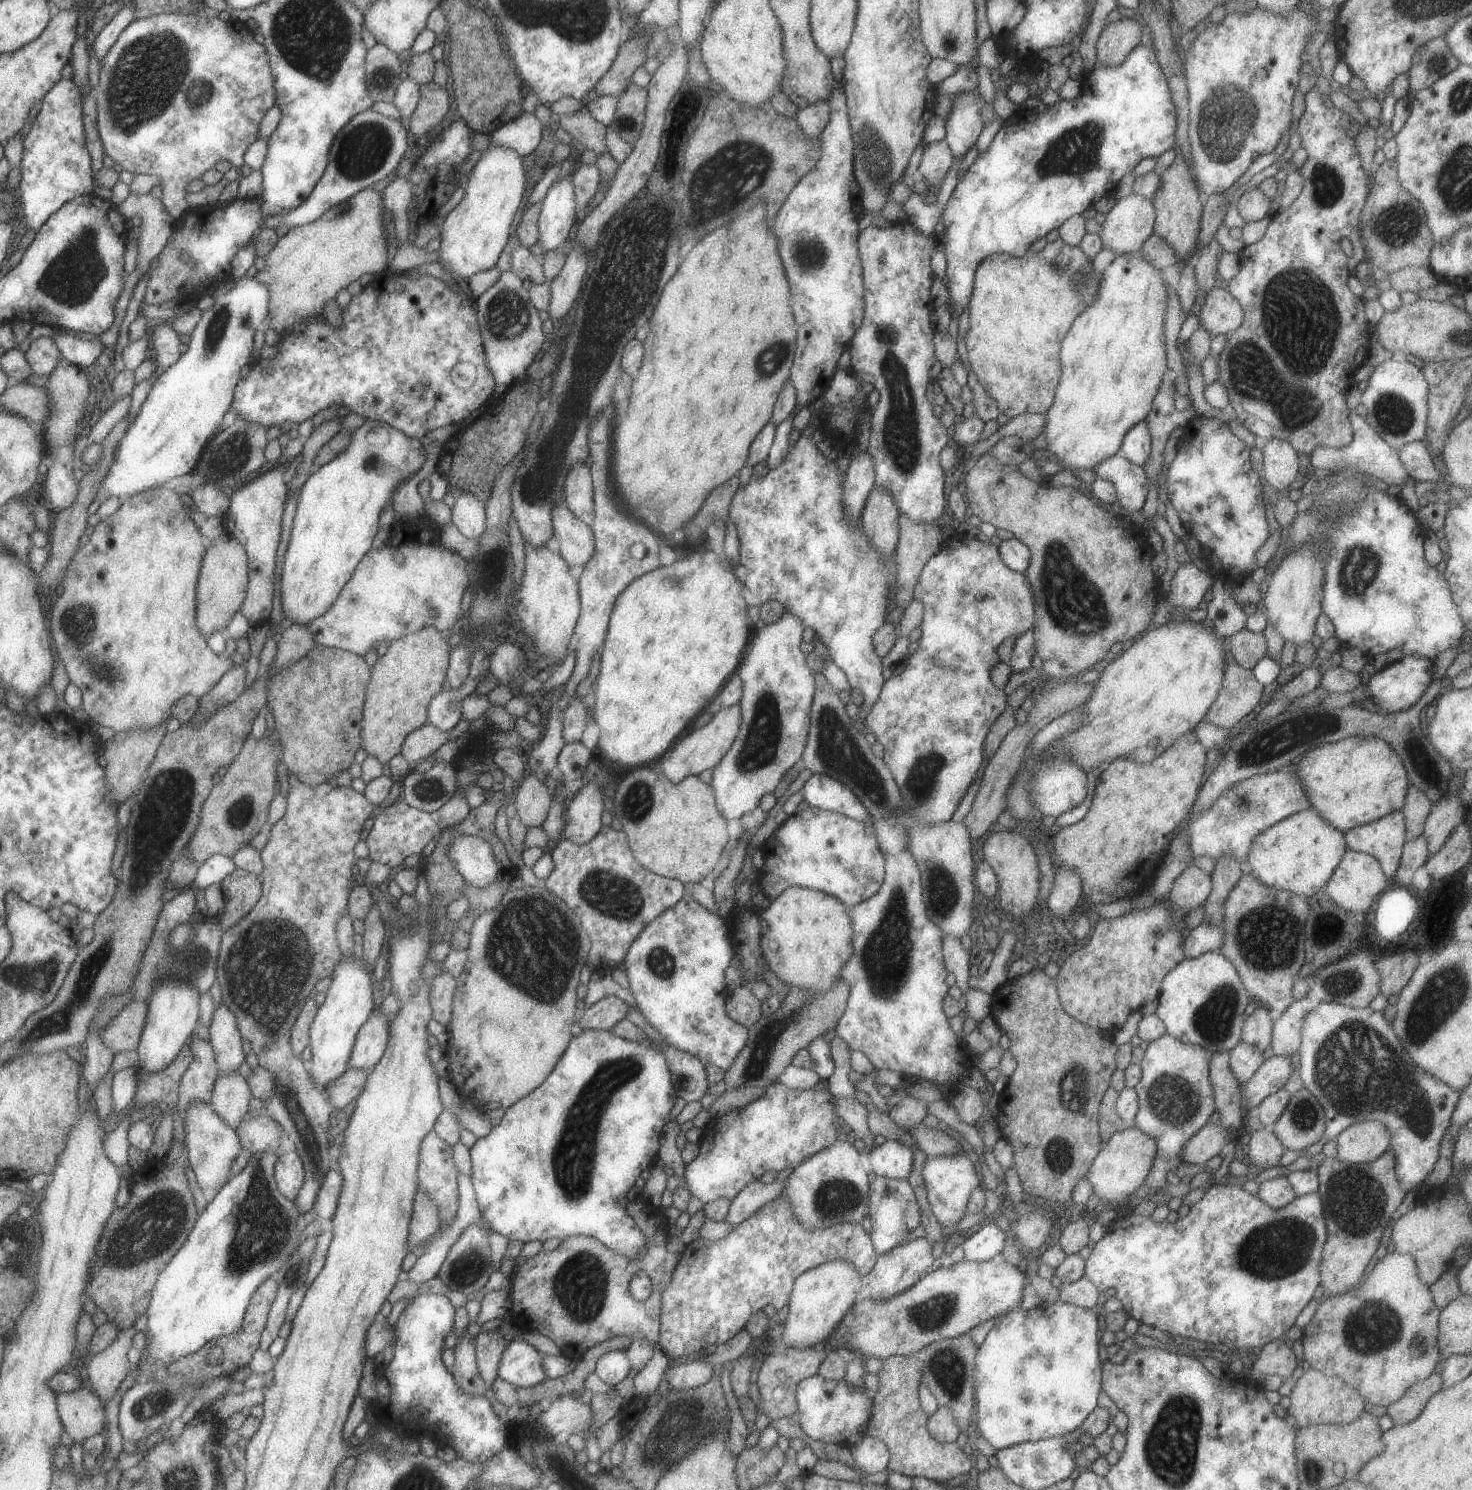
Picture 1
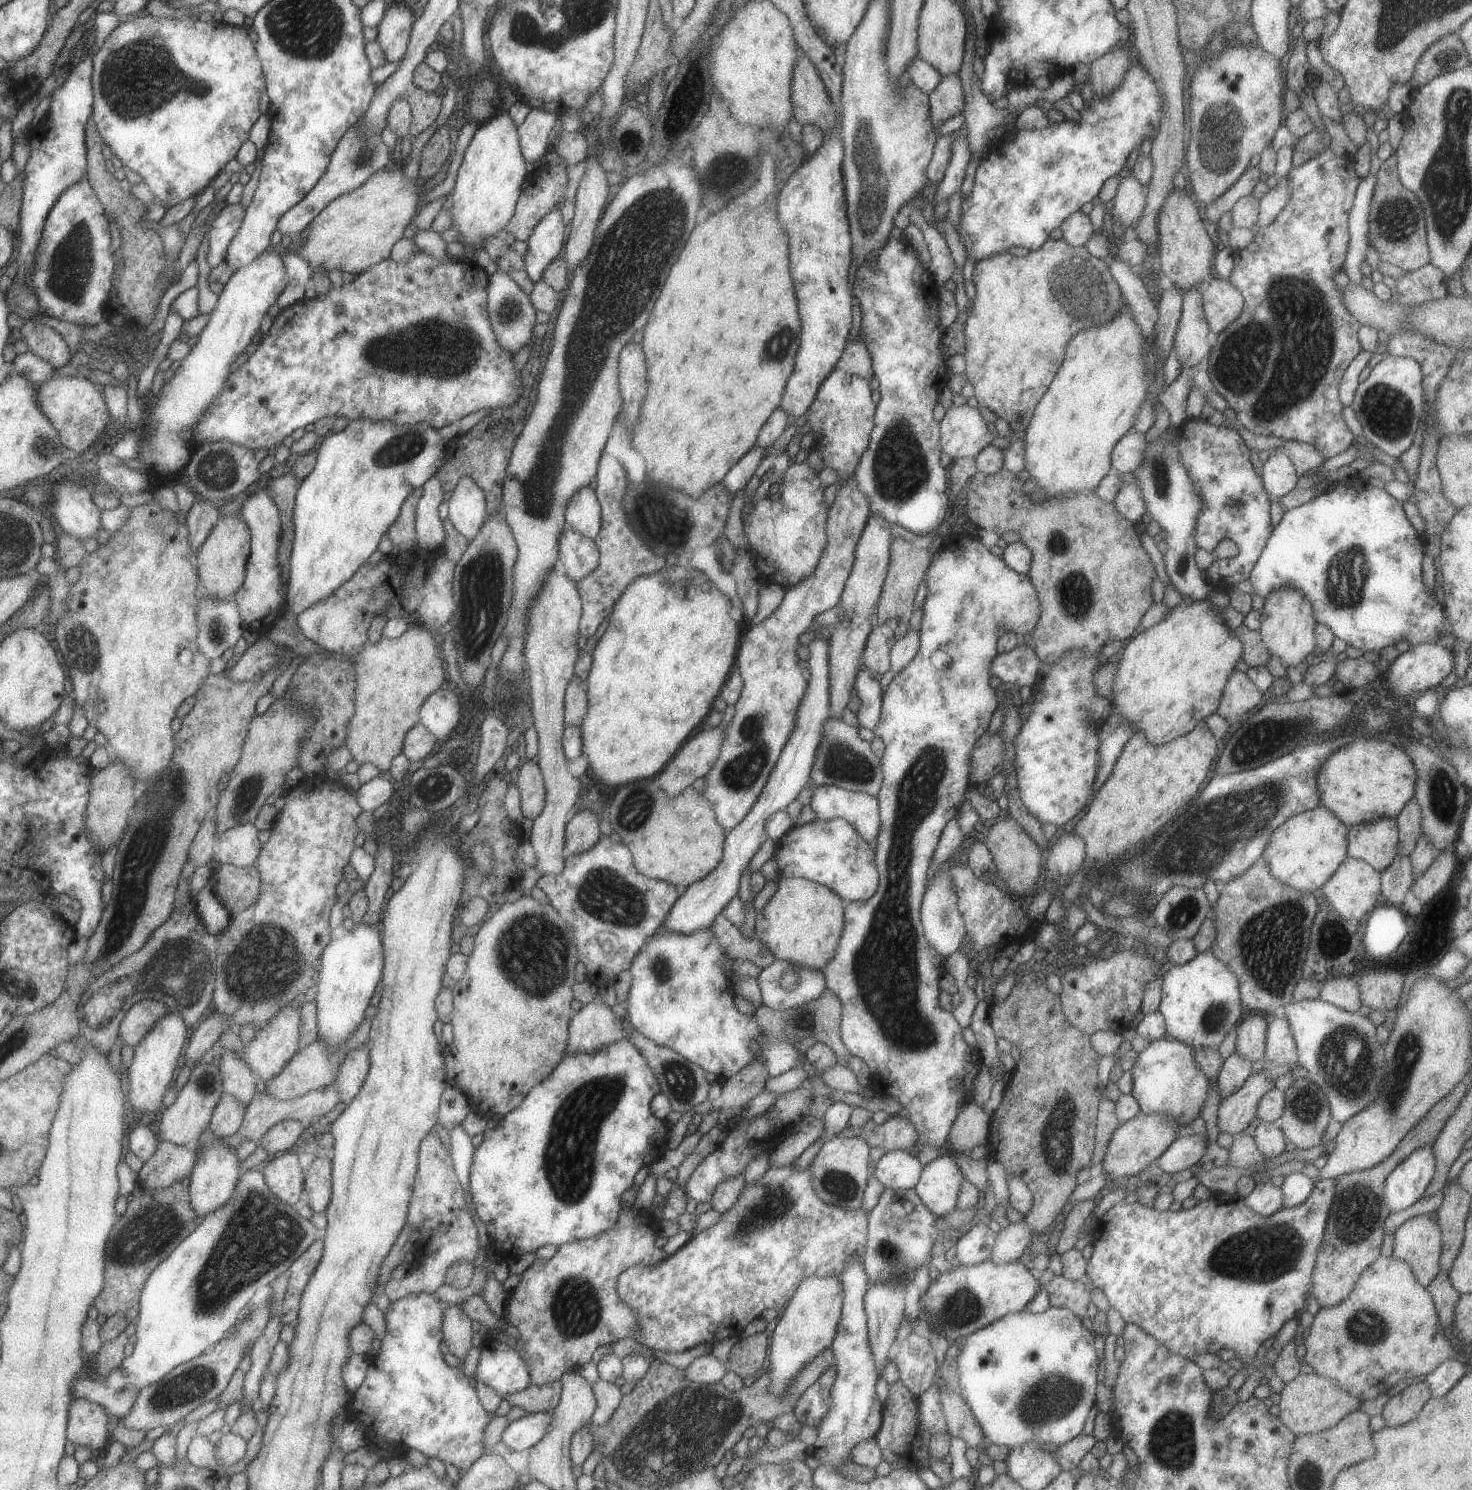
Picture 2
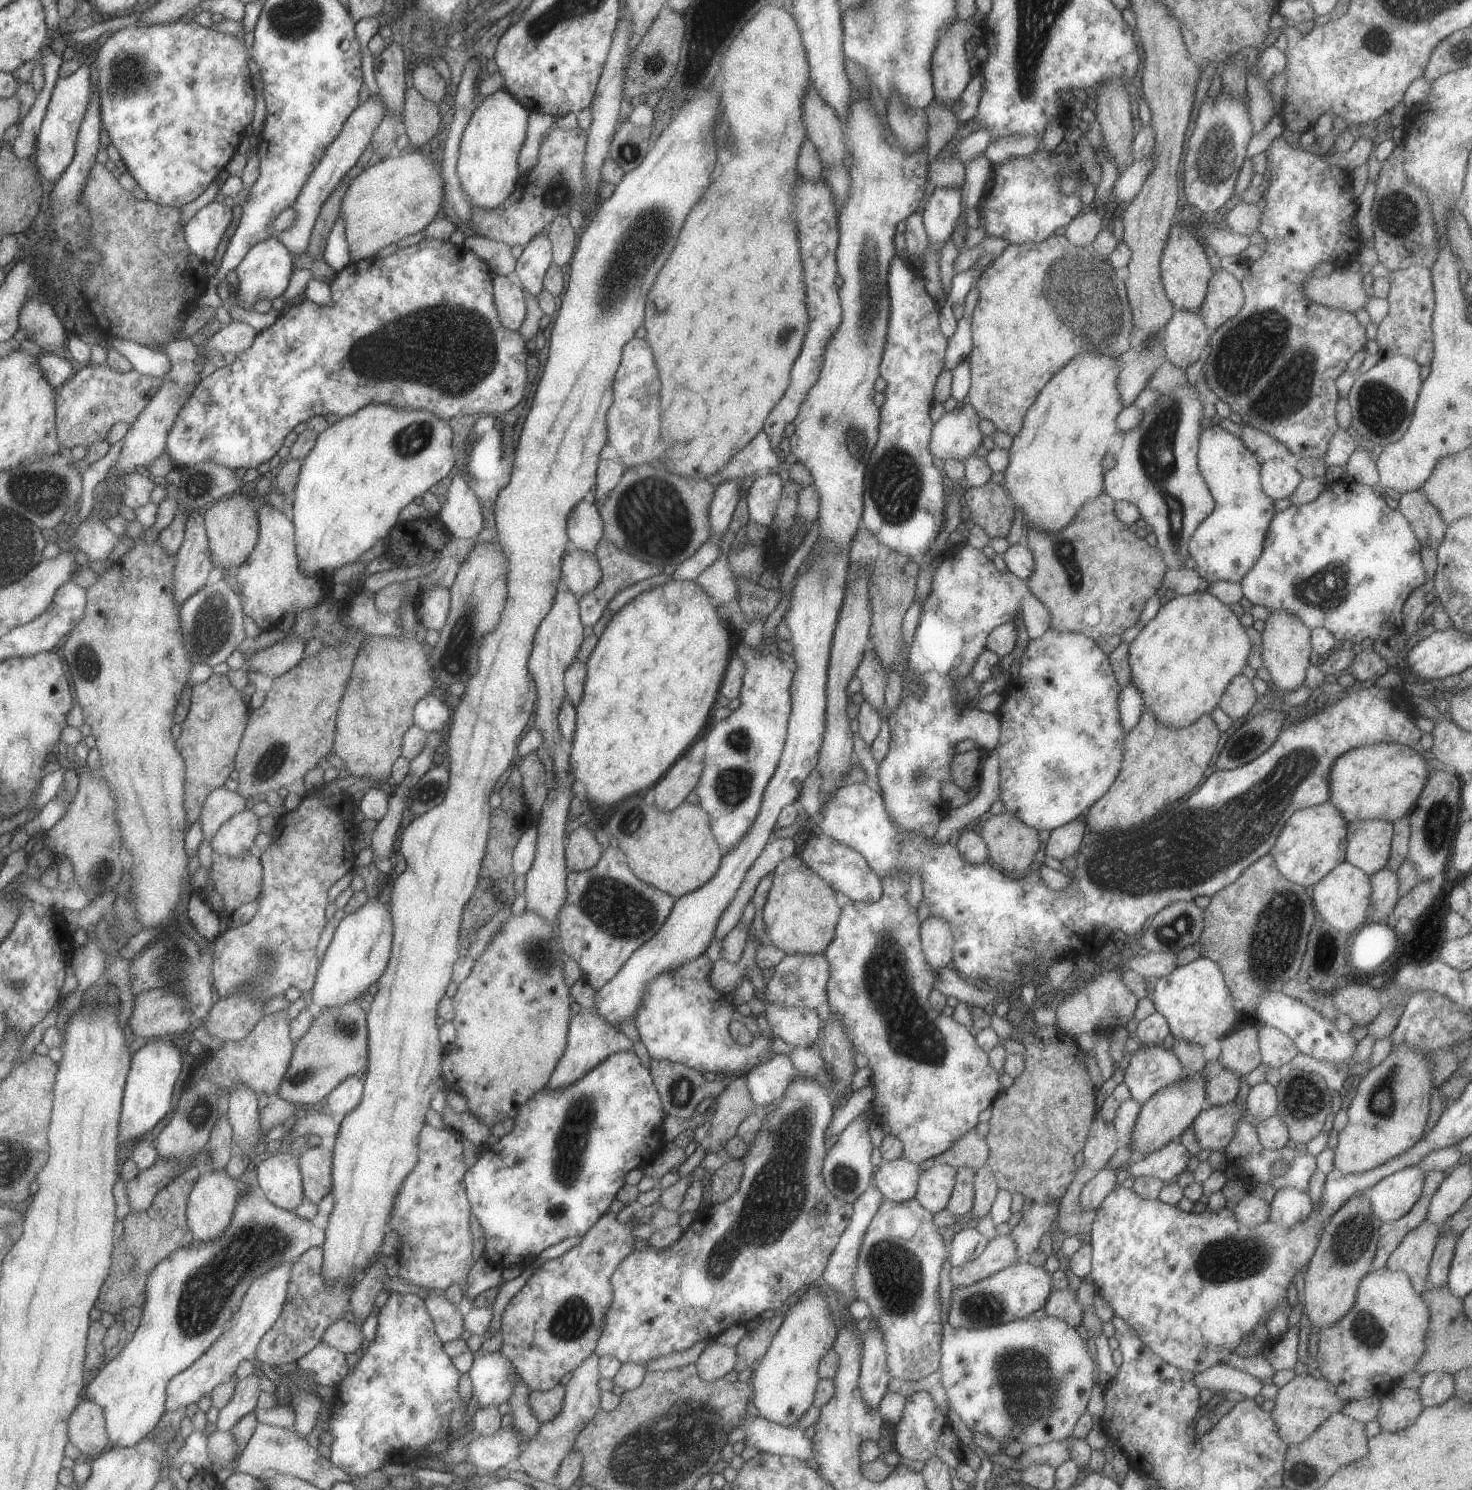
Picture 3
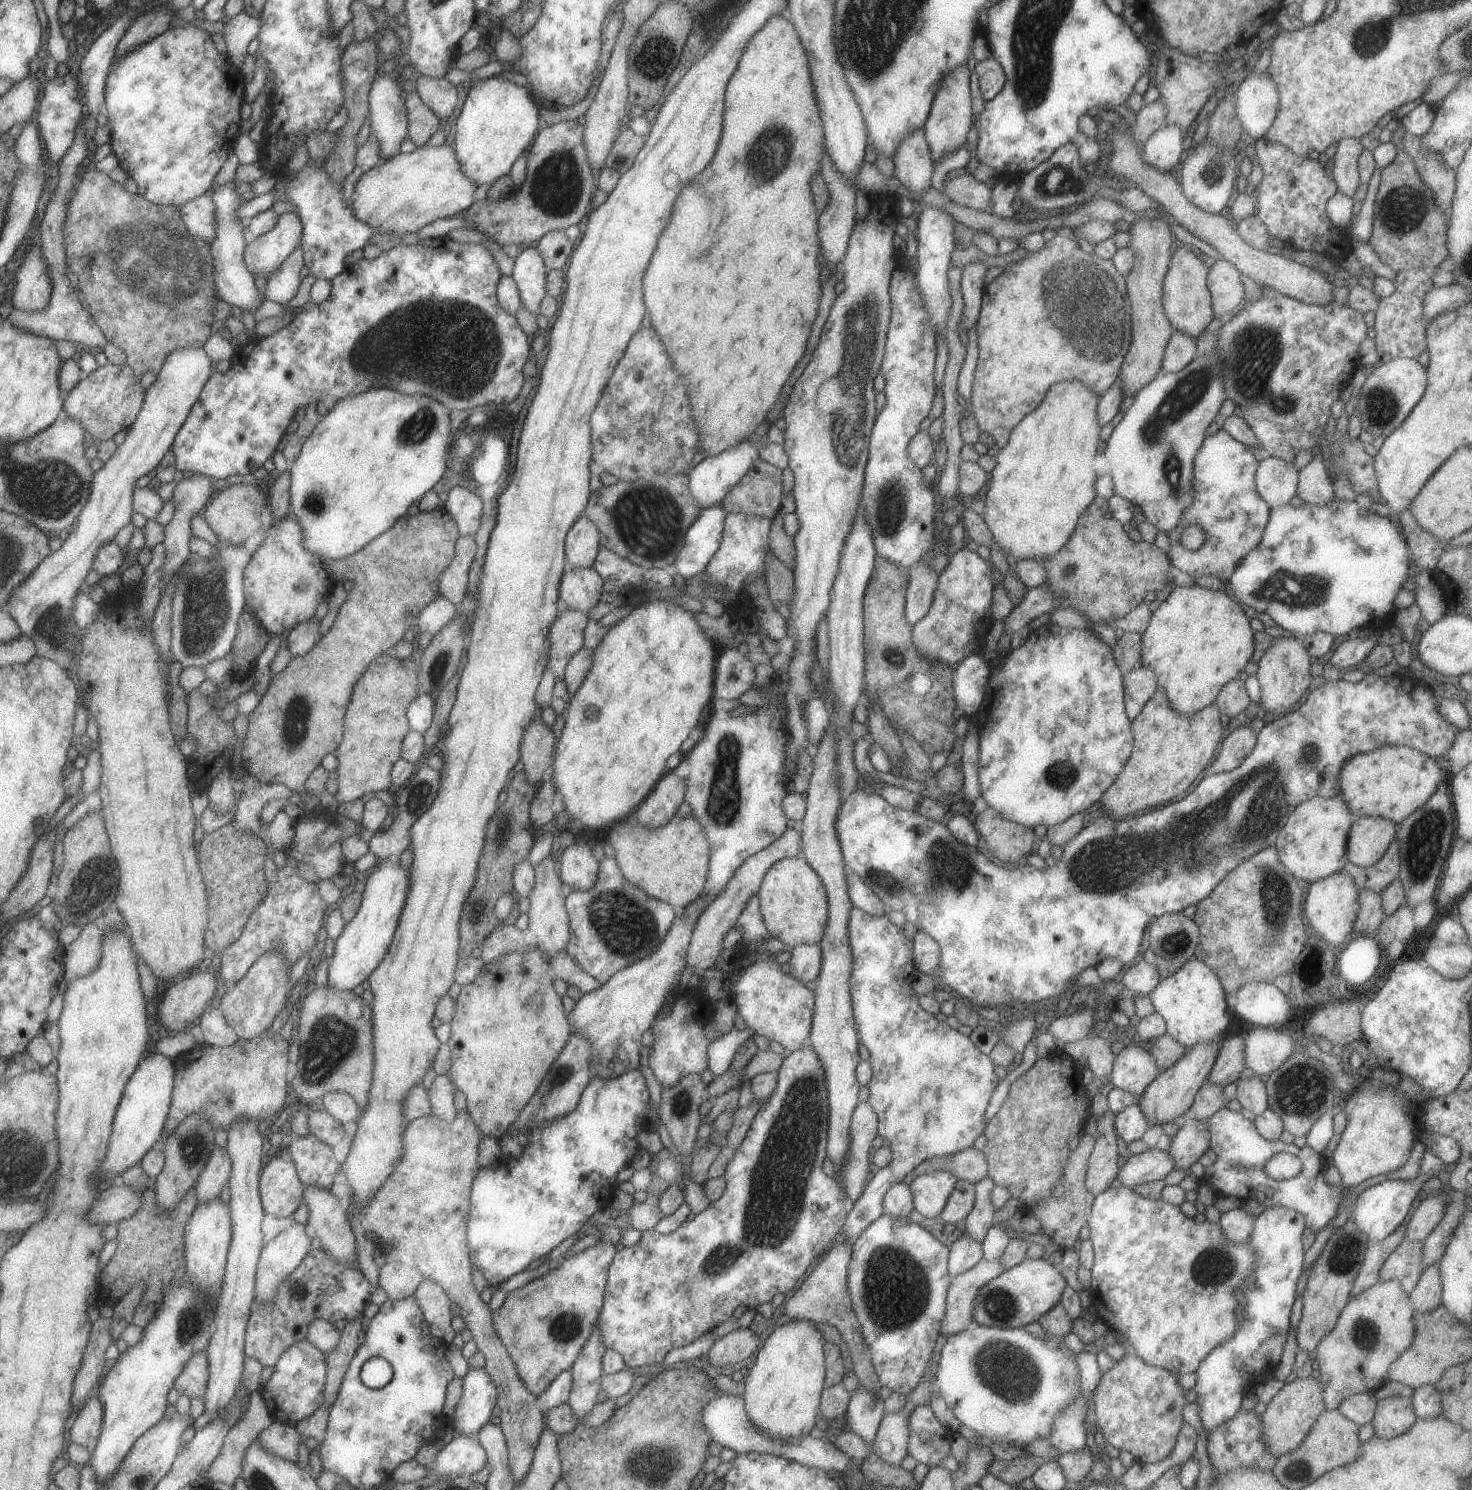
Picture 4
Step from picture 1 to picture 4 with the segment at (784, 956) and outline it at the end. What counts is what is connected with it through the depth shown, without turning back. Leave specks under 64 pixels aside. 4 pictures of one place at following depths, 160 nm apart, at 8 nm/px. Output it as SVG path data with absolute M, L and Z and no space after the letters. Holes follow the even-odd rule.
M803 856L786 857L772 864L757 894L760 896L762 916L770 937L779 943L784 943L788 950L803 944L819 944L824 936L829 917L827 892L818 873Z

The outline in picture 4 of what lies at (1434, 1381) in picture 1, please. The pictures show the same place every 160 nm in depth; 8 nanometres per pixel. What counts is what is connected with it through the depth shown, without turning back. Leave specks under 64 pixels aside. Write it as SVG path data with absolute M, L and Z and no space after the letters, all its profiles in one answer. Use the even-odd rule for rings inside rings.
M1387 1397L1377 1400L1372 1426L1378 1438L1389 1439L1400 1436L1417 1421L1411 1397Z

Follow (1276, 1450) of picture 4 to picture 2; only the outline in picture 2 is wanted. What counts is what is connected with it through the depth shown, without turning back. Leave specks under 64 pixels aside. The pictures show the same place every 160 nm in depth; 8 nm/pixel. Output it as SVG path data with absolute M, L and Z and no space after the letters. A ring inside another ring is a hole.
M1301 1373L1292 1382L1286 1382L1281 1391L1278 1418L1297 1437L1316 1434L1333 1428L1346 1414L1359 1411L1362 1402L1358 1397L1344 1392L1336 1380L1319 1375Z

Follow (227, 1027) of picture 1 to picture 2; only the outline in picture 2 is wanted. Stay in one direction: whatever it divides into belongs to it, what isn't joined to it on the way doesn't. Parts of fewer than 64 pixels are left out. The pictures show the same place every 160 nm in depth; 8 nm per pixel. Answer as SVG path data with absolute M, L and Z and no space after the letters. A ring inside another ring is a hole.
M224 1050L219 1070L223 1074L223 1094L236 1098L248 1108L256 1094L257 1078L254 1078L246 1062L234 1051Z

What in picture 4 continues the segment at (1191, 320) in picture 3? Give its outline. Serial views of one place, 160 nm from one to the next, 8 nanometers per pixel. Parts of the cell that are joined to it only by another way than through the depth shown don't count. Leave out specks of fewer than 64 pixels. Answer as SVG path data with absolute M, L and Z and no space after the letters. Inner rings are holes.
M1173 329L1169 344L1165 348L1162 366L1164 372L1177 373L1186 368L1198 355L1196 342L1196 337Z

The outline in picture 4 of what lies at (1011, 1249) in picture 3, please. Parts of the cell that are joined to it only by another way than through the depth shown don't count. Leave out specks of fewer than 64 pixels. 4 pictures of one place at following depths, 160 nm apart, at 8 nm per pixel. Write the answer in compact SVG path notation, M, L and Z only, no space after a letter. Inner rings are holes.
M982 1259L966 1272L952 1278L947 1290L946 1314L941 1322L941 1334L948 1336L972 1326L974 1298L978 1289L1004 1272L1000 1259Z

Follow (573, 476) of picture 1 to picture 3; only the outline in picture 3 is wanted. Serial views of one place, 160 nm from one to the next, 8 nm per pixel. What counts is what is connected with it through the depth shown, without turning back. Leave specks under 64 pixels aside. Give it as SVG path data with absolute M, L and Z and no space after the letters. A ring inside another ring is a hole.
M586 498L576 503L568 514L567 533L569 542L580 550L594 553L599 540L605 536L603 533L603 518L595 503L590 503Z

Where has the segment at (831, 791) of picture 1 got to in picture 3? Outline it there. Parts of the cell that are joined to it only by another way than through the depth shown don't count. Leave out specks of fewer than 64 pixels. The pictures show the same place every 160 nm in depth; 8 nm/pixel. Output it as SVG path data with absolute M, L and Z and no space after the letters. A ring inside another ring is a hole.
M1358 685L1353 689L1348 689L1348 696L1334 704L1331 704L1329 707L1324 708L1322 712L1318 712L1318 714L1314 714L1314 716L1309 716L1309 718L1302 720L1302 722L1296 724L1296 726L1287 724L1283 731L1278 735L1276 742L1256 760L1232 770L1223 771L1218 769L1213 772L1210 776L1208 776L1208 778L1206 778L1206 782L1204 782L1204 785L1200 788L1200 790L1197 790L1185 799L1180 800L1178 803L1169 806L1168 810L1166 810L1166 814L1164 814L1164 816L1160 816L1160 818L1156 818L1152 824L1142 826L1142 828L1136 828L1136 830L1132 830L1132 832L1125 831L1112 834L1107 833L1106 835L1098 834L1095 840L1087 840L1075 854L1078 868L1076 868L1072 873L1073 882L1066 891L1053 891L1048 888L1039 872L1030 871L1026 874L1026 876L1020 879L1010 878L1002 872L997 871L996 868L993 868L987 862L981 865L972 866L972 864L962 858L960 851L950 843L936 847L933 844L933 838L925 839L924 837L916 837L912 834L903 835L892 822L892 819L888 816L888 811L886 810L883 801L883 796L877 790L872 790L866 782L852 783L851 785L834 789L825 798L825 800L822 800L822 808L814 819L818 833L829 836L835 841L844 843L846 846L851 846L853 849L856 849L860 852L861 856L868 861L868 864L872 867L872 870L874 870L880 878L884 875L900 873L908 880L908 878L910 878L915 872L919 872L923 880L923 898L926 899L929 905L930 915L942 917L951 924L955 941L953 944L953 955L950 965L953 966L953 968L956 968L962 976L972 981L976 978L988 978L995 990L1000 993L1003 990L1015 987L1018 984L1025 984L1026 982L1024 978L1026 976L1031 977L1030 982L1037 980L1037 983L1040 984L1039 980L1042 977L1047 976L1048 966L1053 961L1059 960L1062 957L1071 956L1072 958L1075 958L1081 954L1087 954L1090 957L1097 957L1098 952L1103 947L1102 945L1104 945L1108 940L1113 940L1111 931L1114 929L1122 930L1122 932L1126 934L1129 944L1135 948L1135 935L1138 934L1144 922L1146 922L1150 916L1154 916L1161 908L1164 908L1170 903L1176 901L1194 901L1196 896L1211 897L1215 892L1218 892L1225 886L1236 882L1244 870L1246 870L1251 864L1254 864L1254 862L1256 862L1259 858L1262 858L1264 855L1271 852L1271 848L1274 844L1276 844L1276 839L1280 836L1282 829L1285 827L1287 820L1292 816L1292 814L1294 814L1297 810L1305 809L1314 805L1321 805L1329 801L1329 774L1333 762L1340 755L1343 755L1345 752L1355 749L1356 747L1370 746L1376 743L1400 743L1413 748L1416 743L1419 742L1420 737L1424 734L1424 732L1422 732L1420 728L1414 724L1414 717L1417 714L1412 708L1412 702L1408 700L1409 695L1410 694L1408 694L1408 690L1406 690L1406 688L1402 691L1392 691L1389 689L1378 688L1376 686L1362 688ZM1024 964L1032 964L1035 972L1026 975L1018 975L1020 967Z

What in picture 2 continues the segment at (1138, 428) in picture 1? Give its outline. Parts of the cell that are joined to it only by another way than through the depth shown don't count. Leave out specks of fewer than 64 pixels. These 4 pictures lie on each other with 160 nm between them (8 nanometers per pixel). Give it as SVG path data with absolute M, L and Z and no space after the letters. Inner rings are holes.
M1131 429L1116 444L1111 457L1111 468L1119 474L1134 473L1134 470L1142 464L1144 450L1146 450L1146 438L1144 434Z

